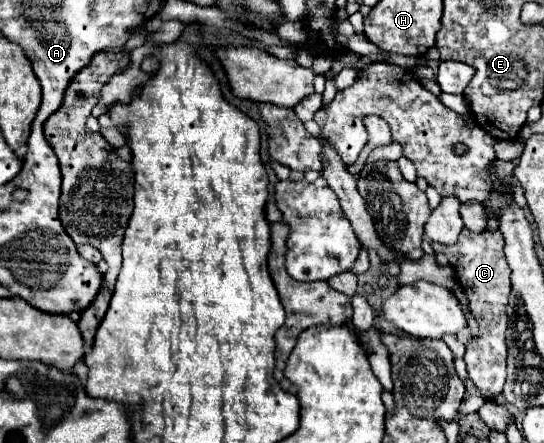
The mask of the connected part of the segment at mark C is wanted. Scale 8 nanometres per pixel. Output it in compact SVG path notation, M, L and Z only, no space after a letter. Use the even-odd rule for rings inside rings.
M467 228L461 230L459 242L453 246L443 246L443 244L433 244L435 252L443 252L457 272L457 278L461 280L461 288L465 296L469 298L469 308L479 324L477 336L471 338L471 342L465 346L465 364L467 364L467 374L473 380L473 384L479 388L483 398L497 398L503 384L505 384L505 360L507 360L507 298L511 292L511 282L509 282L509 266L503 254L503 236L499 230L491 232L469 232Z

